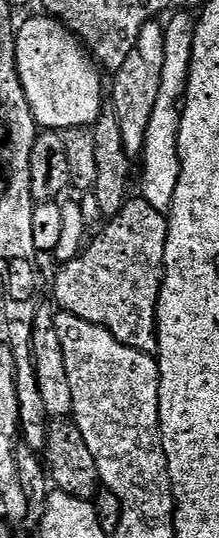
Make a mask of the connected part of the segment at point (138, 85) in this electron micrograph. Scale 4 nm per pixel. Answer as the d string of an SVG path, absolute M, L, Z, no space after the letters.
M161 20L149 21L136 39L136 47L124 67L113 74L114 101L112 107L120 119L120 131L124 131L124 147L131 155L141 154L146 138L148 119L152 119L152 110L156 108L156 95L160 95L160 77L164 75L164 39L166 31Z

